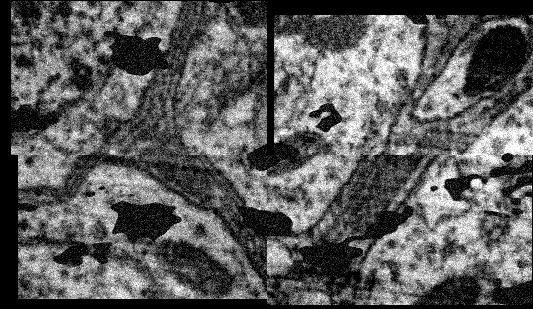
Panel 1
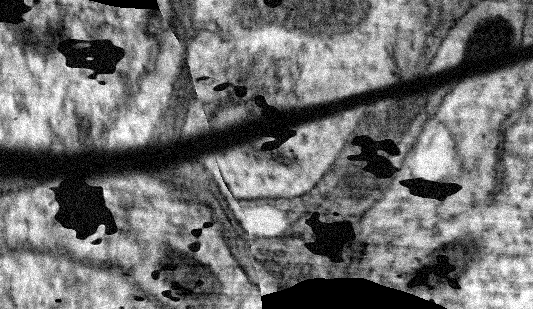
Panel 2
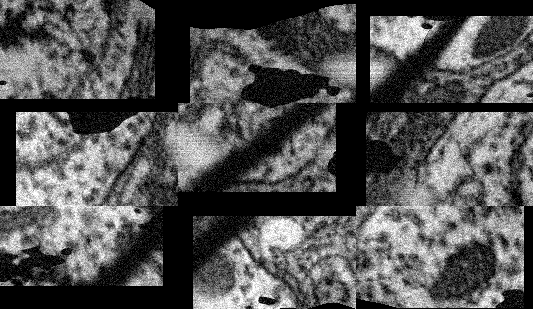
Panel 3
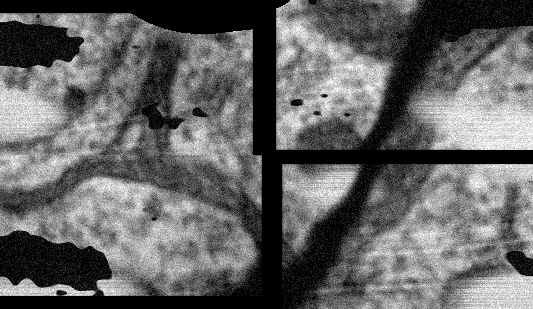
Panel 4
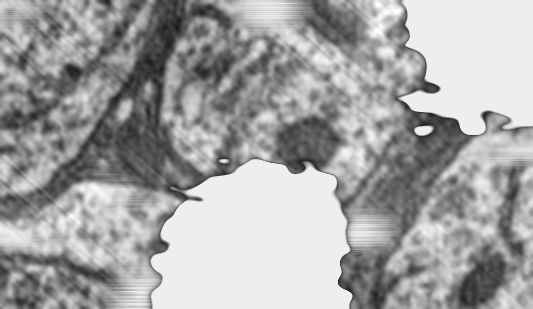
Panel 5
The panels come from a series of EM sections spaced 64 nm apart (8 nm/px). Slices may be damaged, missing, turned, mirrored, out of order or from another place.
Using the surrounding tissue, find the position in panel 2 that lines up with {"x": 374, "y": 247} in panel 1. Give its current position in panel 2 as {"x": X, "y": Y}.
{"x": 366, "y": 214}

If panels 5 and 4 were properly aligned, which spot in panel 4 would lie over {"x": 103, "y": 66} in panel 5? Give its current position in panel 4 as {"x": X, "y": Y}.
{"x": 107, "y": 88}

